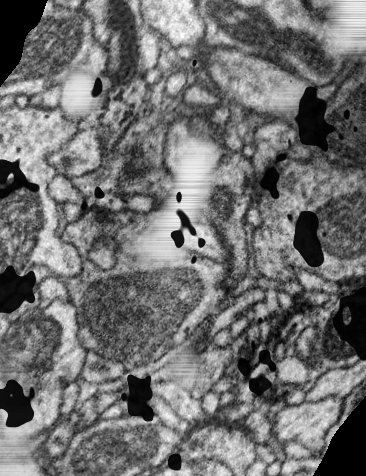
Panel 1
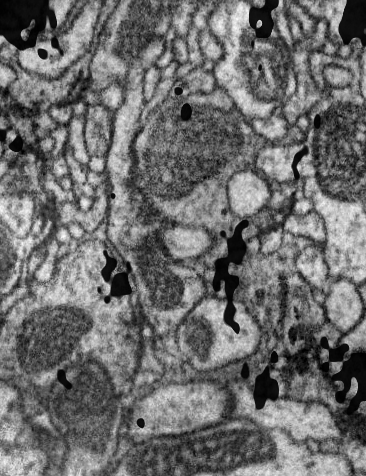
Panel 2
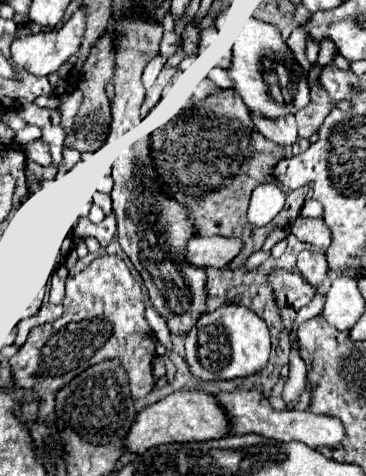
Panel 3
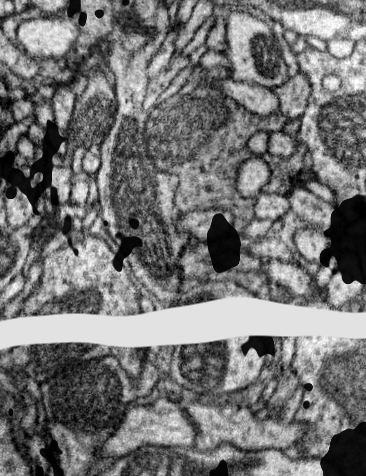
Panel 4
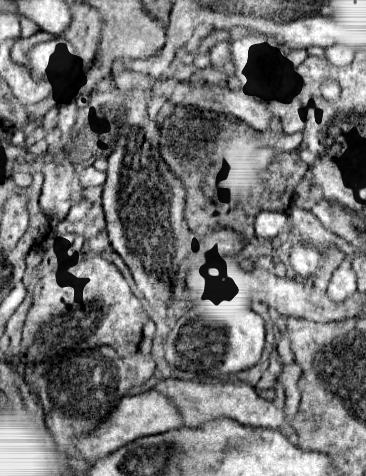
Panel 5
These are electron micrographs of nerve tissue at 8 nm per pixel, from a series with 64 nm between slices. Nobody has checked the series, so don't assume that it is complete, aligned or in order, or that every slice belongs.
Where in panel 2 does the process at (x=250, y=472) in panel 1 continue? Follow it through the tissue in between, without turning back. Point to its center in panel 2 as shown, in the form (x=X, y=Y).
(x=4, y=75)

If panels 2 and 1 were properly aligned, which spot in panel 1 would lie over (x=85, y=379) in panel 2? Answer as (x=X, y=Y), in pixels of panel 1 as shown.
(x=332, y=165)

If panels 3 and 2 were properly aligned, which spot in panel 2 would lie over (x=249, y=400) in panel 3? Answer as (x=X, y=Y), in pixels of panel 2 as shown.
(x=234, y=390)

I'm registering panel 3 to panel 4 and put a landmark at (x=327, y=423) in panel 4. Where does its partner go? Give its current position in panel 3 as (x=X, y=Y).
(x=347, y=427)

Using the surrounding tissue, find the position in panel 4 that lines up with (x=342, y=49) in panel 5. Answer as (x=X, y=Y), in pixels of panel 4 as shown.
(x=341, y=42)

